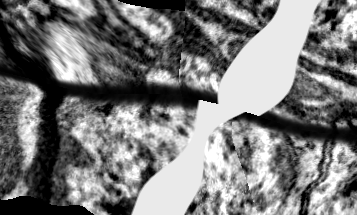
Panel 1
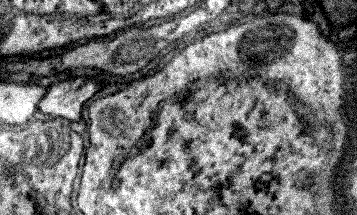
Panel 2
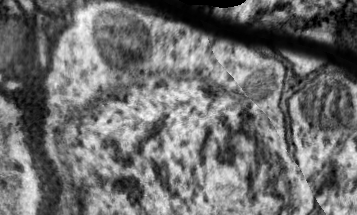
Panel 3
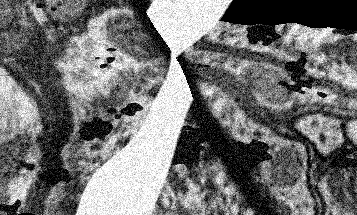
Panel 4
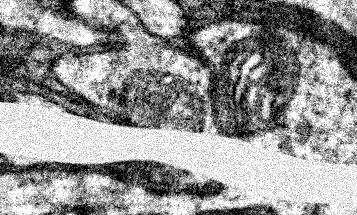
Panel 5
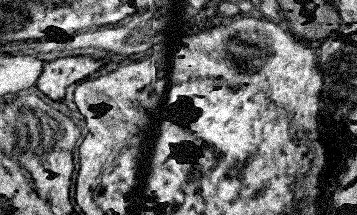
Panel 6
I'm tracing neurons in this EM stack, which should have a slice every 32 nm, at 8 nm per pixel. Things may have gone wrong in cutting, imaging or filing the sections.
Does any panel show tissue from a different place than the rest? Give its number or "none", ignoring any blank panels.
5

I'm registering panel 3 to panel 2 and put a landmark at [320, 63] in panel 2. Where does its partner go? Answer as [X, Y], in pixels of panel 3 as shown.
[71, 73]

